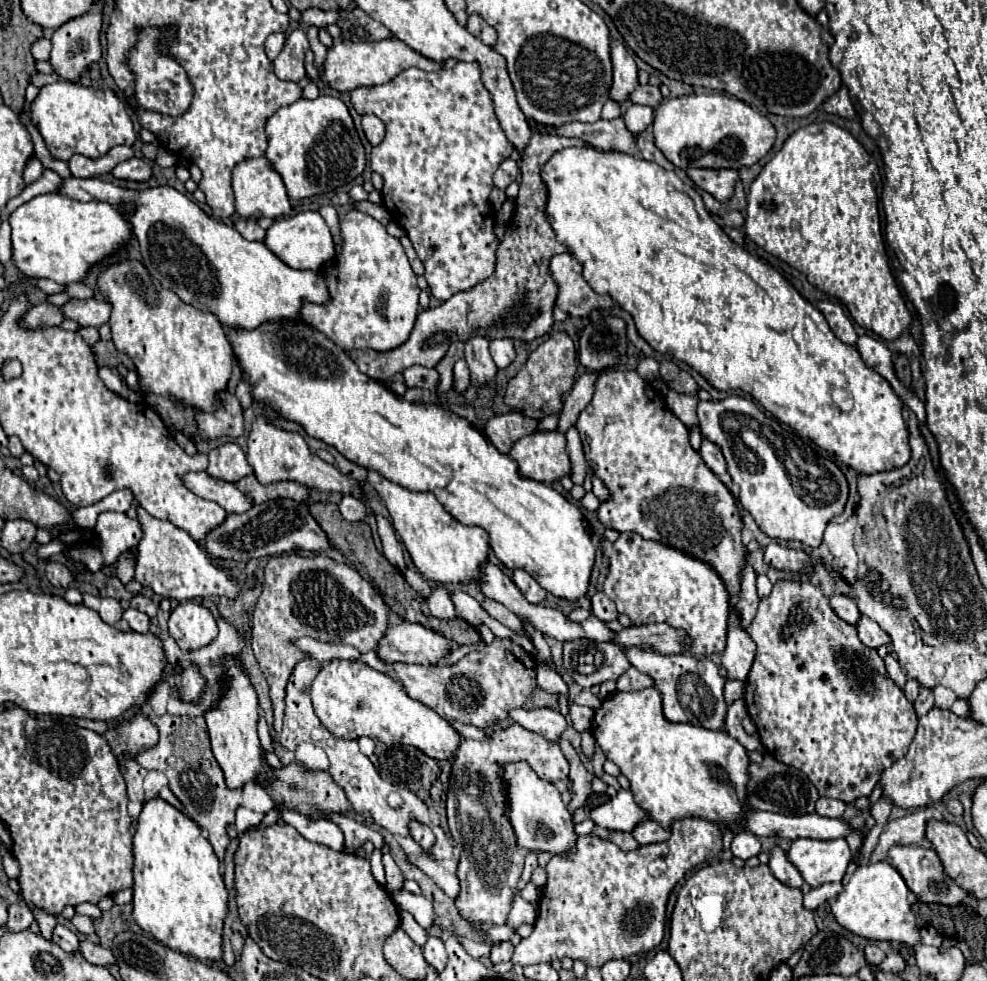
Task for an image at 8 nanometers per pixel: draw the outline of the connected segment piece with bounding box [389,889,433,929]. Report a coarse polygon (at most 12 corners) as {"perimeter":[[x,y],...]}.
{"perimeter":[[395,889],[389,895],[419,925],[433,923],[433,909],[422,895]]}

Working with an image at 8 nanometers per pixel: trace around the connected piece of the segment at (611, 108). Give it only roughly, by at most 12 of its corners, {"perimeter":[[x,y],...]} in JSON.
{"perimeter":[[613,99],[603,105],[603,119],[621,117],[621,105]]}

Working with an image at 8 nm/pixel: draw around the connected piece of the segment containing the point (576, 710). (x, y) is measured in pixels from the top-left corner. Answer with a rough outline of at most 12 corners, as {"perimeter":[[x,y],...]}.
{"perimeter":[[569,703],[569,717],[575,731],[591,729],[593,709]]}

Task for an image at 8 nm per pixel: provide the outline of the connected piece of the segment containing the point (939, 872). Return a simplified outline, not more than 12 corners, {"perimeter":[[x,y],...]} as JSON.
{"perimeter":[[889,849],[891,865],[923,903],[957,905],[969,893],[933,849]]}

